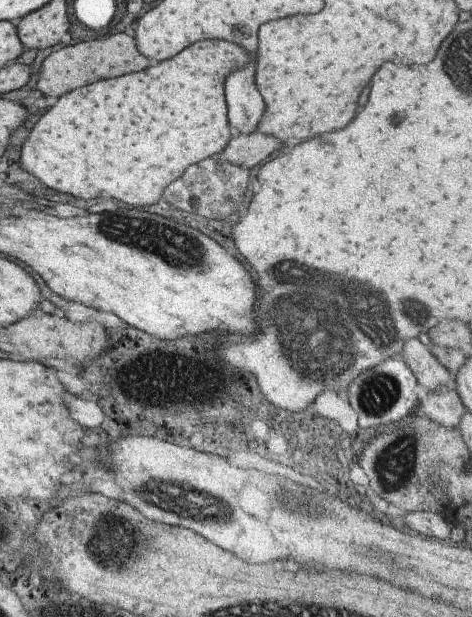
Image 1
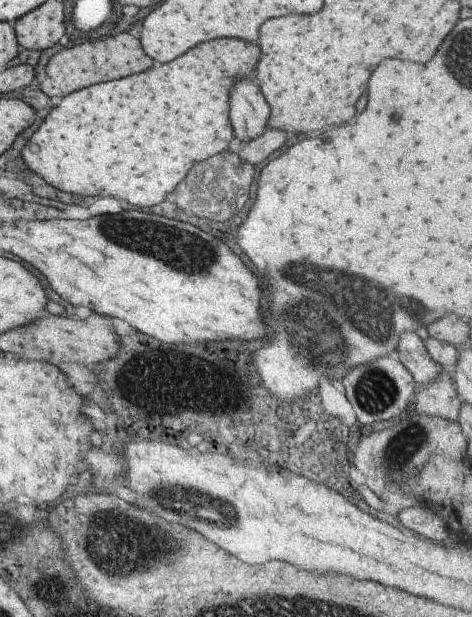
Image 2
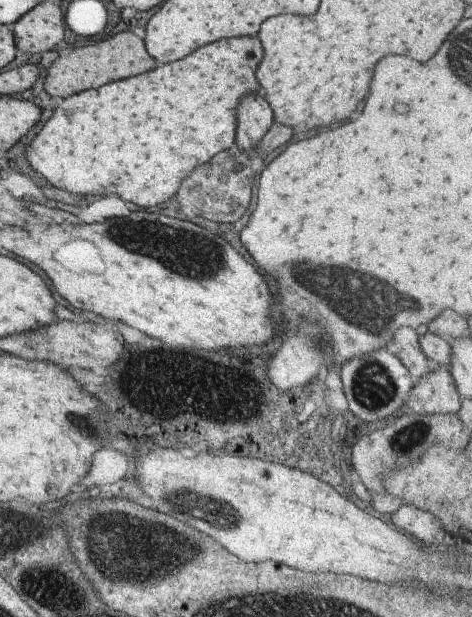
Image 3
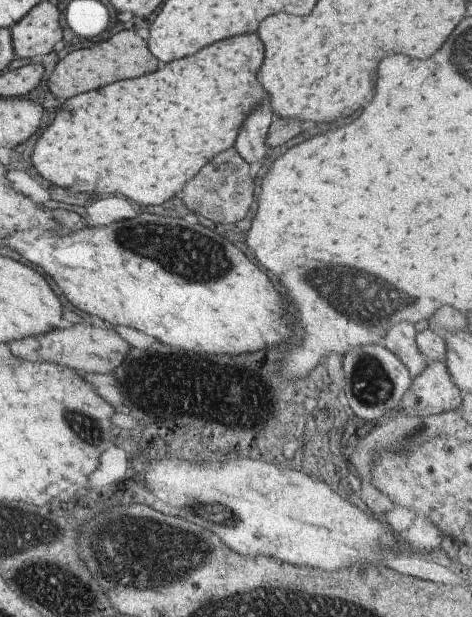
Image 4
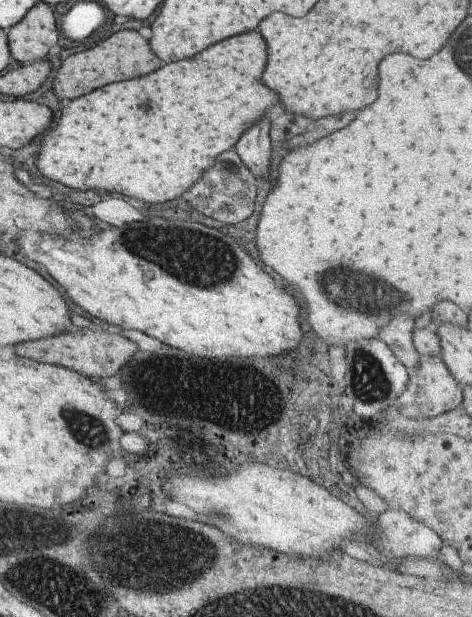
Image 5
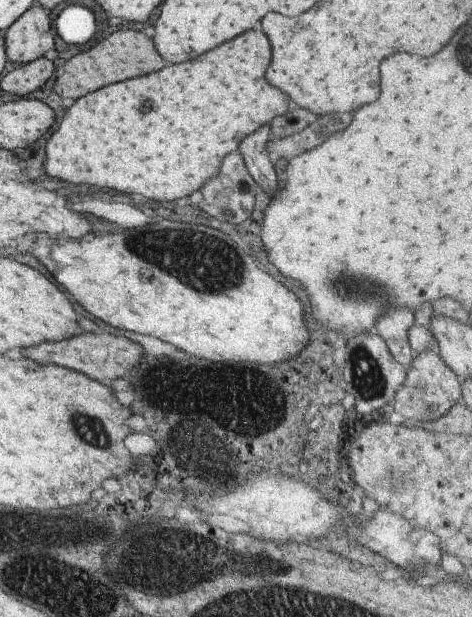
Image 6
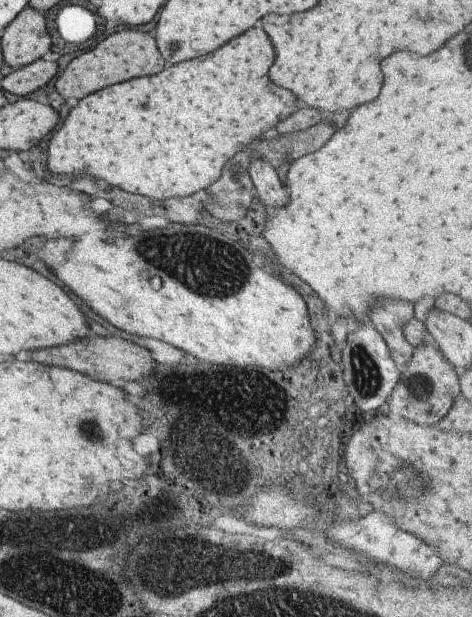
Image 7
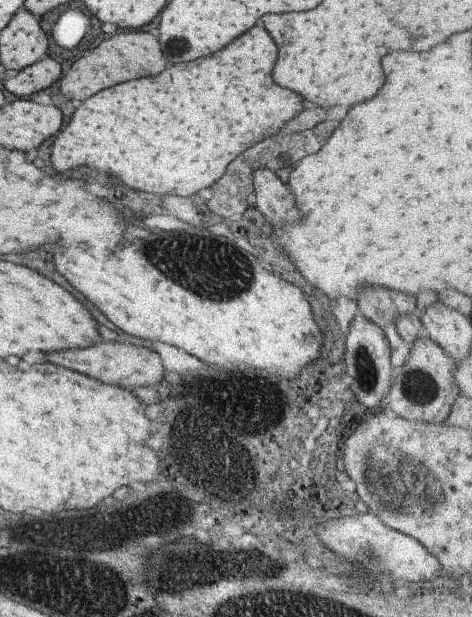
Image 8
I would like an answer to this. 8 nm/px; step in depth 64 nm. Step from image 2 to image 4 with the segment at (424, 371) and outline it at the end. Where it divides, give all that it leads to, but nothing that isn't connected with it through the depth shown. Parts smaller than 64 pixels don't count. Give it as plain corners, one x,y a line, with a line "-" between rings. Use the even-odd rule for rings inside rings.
398,322
396,325
390,326
381,338
381,344
405,365
411,378
423,370
427,361
417,350
414,341
415,333
412,323

